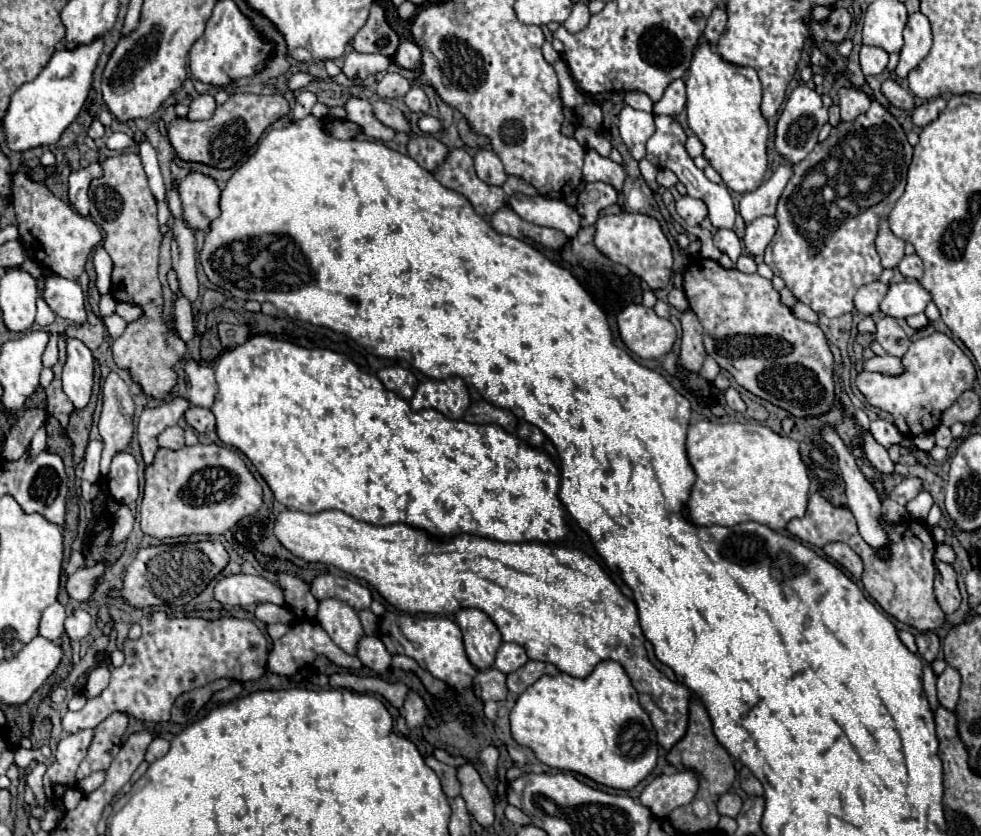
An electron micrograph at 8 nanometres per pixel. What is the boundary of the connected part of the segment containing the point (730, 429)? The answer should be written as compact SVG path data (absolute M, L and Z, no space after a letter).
M705 419L689 425L687 429L687 457L697 479L691 487L687 503L683 505L683 515L695 525L733 527L737 523L755 521L781 531L791 519L805 515L809 475L807 467L801 463L799 445L791 437L781 437L761 423L715 423Z

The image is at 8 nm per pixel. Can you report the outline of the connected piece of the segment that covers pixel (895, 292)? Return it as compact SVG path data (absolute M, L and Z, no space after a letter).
M901 281L893 283L881 303L881 311L889 317L909 317L923 313L927 303L931 301L931 293L919 281Z

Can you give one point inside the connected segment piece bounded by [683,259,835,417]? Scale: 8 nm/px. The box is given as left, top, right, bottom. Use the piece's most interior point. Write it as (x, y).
(749, 332)

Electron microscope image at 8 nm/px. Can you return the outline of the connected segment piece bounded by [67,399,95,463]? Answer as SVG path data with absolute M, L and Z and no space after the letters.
M91 399L91 403L85 409L75 409L71 413L67 431L69 431L69 437L73 441L73 459L75 459L75 463L79 463L83 459L85 449L87 449L93 409L95 409L95 399Z

